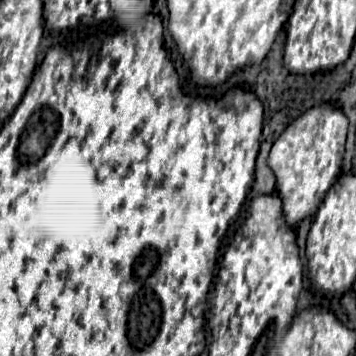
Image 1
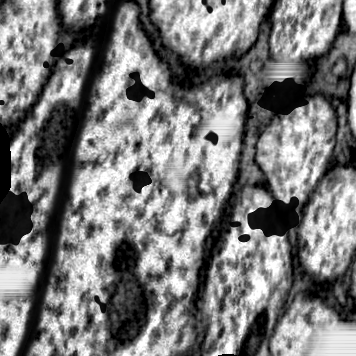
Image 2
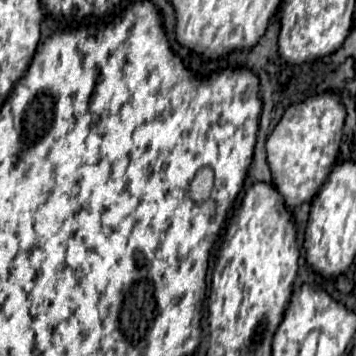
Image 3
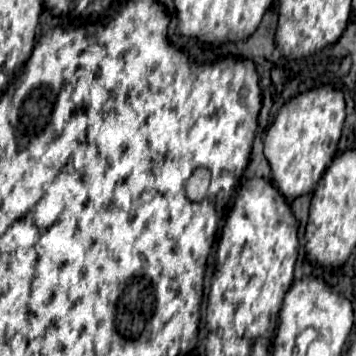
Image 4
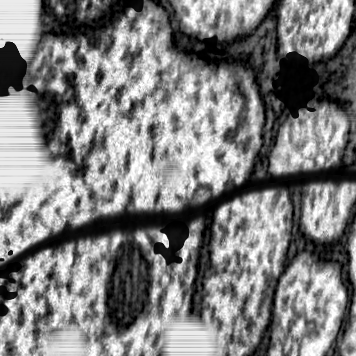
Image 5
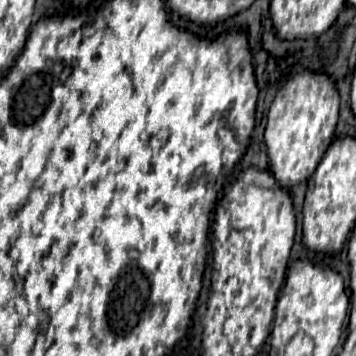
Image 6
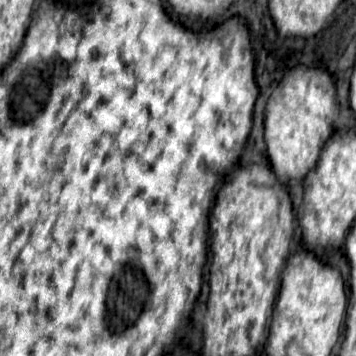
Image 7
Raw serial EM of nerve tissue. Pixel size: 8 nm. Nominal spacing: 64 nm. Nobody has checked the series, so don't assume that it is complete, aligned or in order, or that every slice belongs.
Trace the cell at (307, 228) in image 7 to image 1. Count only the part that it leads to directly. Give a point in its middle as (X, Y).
(344, 233)

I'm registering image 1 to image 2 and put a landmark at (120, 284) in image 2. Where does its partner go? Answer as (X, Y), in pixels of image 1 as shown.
(136, 288)

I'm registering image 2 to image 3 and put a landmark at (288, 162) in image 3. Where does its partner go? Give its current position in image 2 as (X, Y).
(278, 159)

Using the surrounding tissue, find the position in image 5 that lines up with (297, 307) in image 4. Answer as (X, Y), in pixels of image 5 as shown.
(294, 294)

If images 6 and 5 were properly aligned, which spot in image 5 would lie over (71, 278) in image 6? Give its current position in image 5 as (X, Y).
(67, 260)

